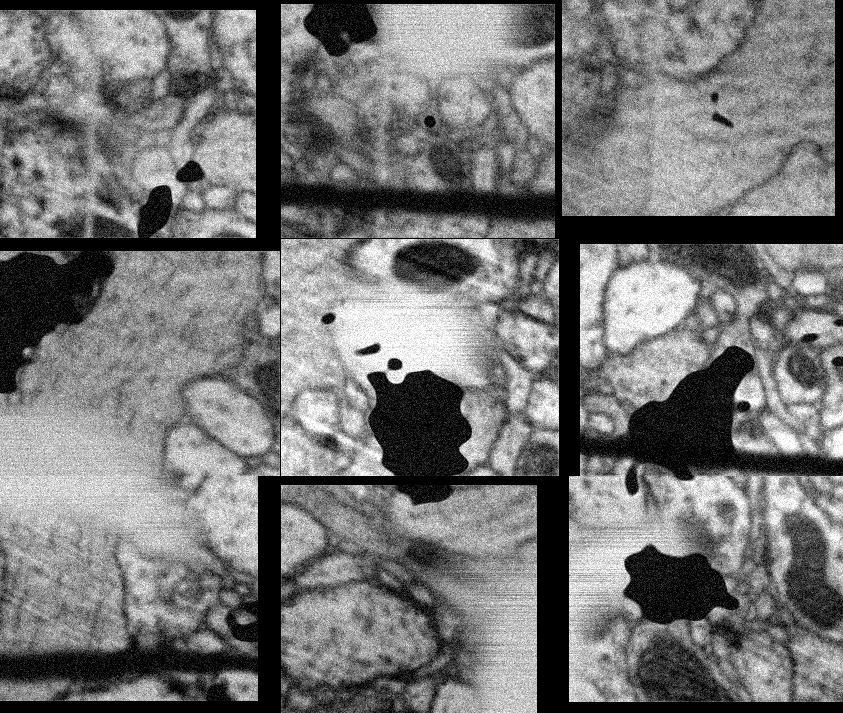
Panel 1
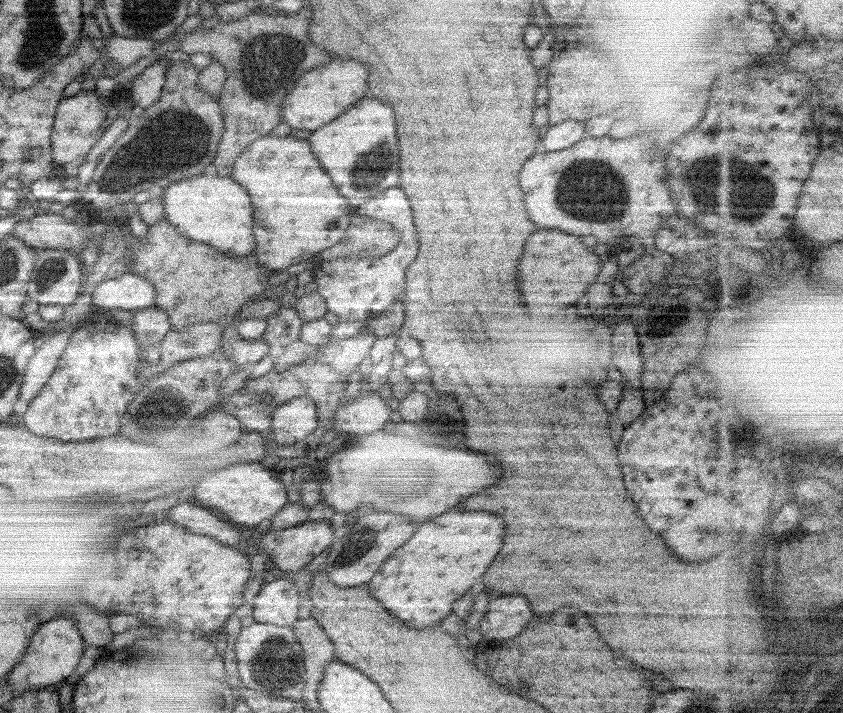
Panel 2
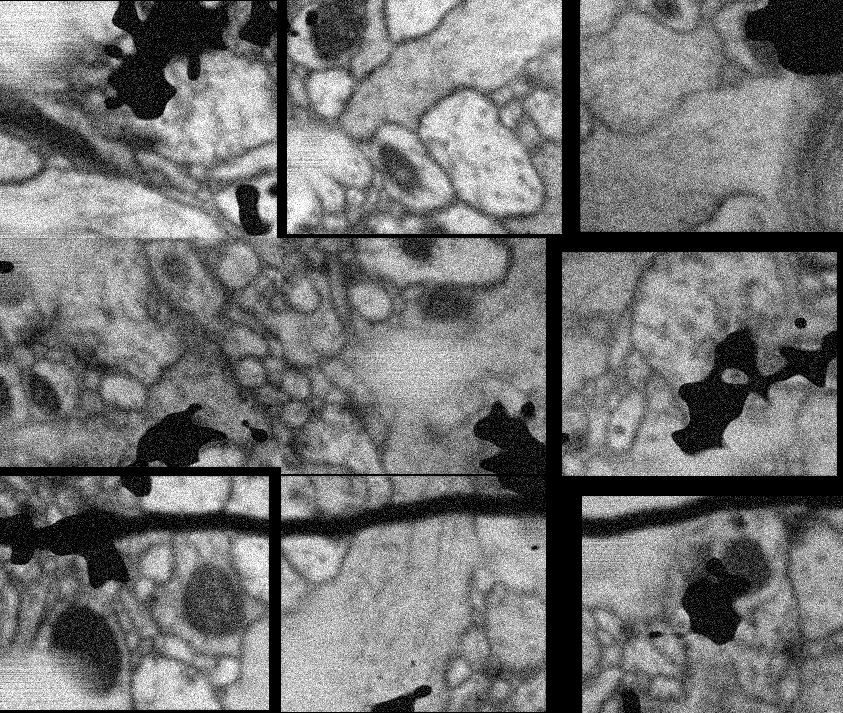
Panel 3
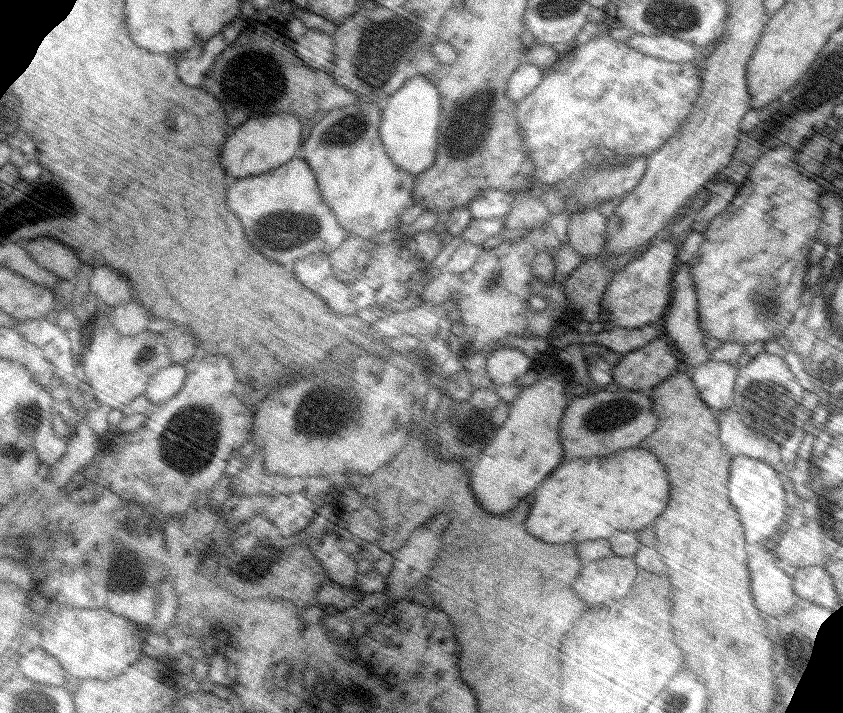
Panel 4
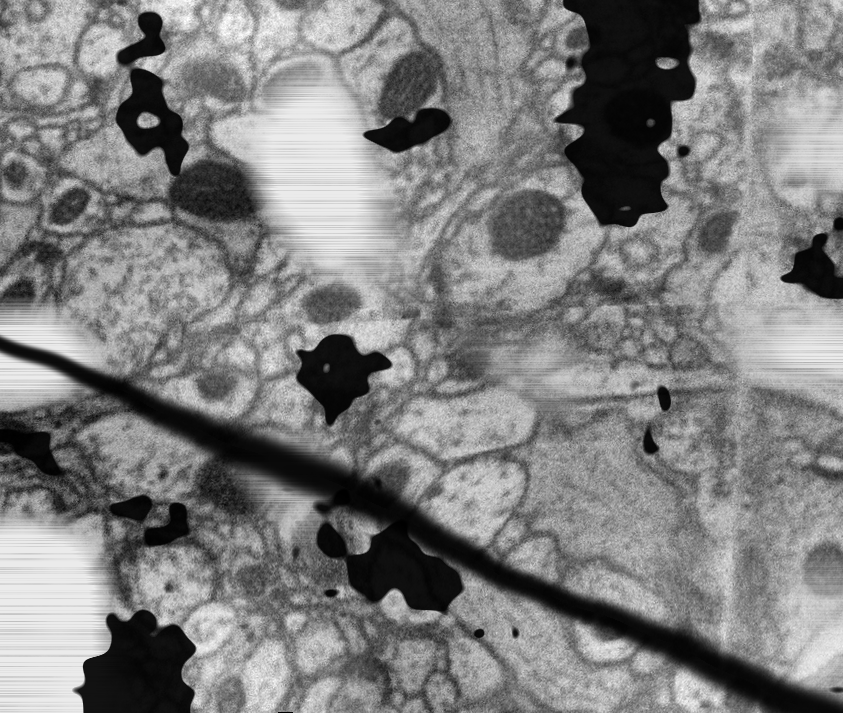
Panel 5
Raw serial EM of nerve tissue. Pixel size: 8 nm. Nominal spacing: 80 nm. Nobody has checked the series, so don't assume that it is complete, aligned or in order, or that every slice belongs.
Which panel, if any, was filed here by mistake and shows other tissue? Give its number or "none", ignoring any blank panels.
none

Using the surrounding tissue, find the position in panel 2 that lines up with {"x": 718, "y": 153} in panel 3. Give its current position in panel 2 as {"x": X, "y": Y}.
{"x": 664, "y": 605}

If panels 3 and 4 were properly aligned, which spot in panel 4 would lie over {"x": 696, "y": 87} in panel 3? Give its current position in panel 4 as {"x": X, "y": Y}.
{"x": 586, "y": 706}

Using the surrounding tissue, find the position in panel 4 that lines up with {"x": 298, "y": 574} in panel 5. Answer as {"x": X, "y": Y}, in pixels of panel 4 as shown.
{"x": 800, "y": 406}

